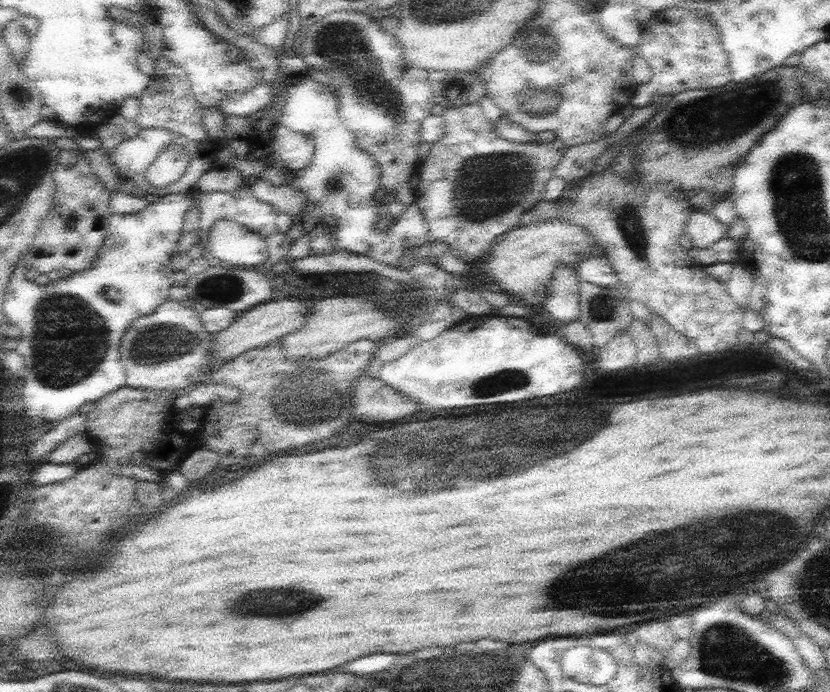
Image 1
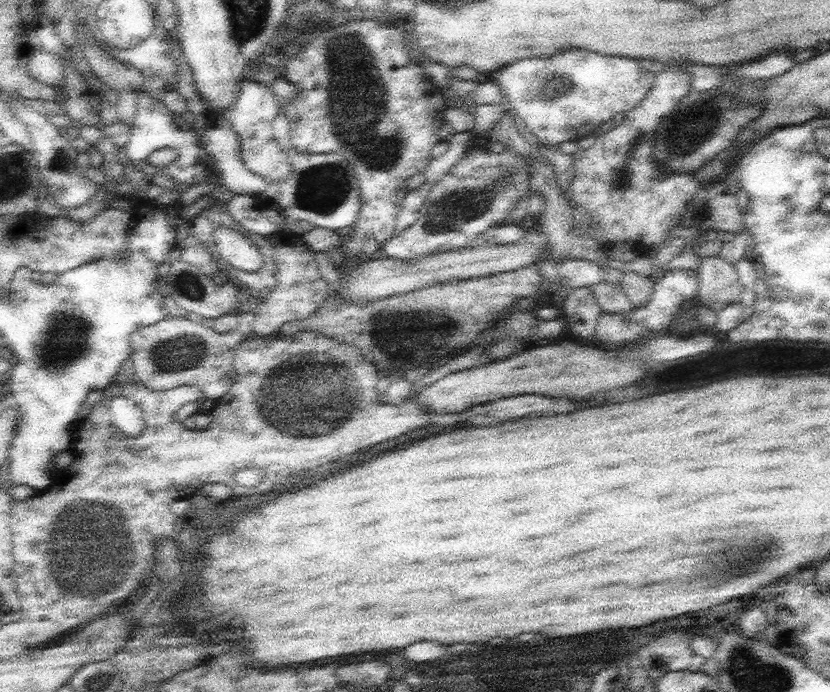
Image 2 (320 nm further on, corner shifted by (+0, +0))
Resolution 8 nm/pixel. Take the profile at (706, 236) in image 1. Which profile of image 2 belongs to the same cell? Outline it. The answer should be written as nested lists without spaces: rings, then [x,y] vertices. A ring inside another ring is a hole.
[[[720,255],[701,257],[697,273],[697,297],[701,306],[710,308],[717,314],[727,306],[740,302],[744,288],[738,279],[734,263],[728,263]]]

